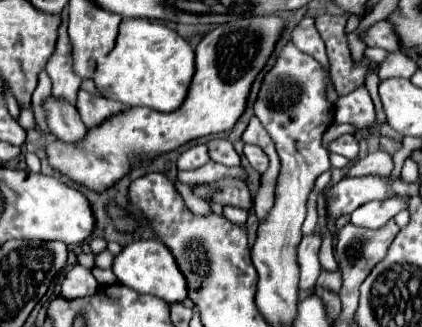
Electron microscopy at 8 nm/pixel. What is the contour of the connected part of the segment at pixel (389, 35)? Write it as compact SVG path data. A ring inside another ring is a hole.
M390 20L376 22L368 32L364 32L362 38L364 38L366 46L380 46L380 48L384 48L388 52L398 52L400 46L402 46Z

